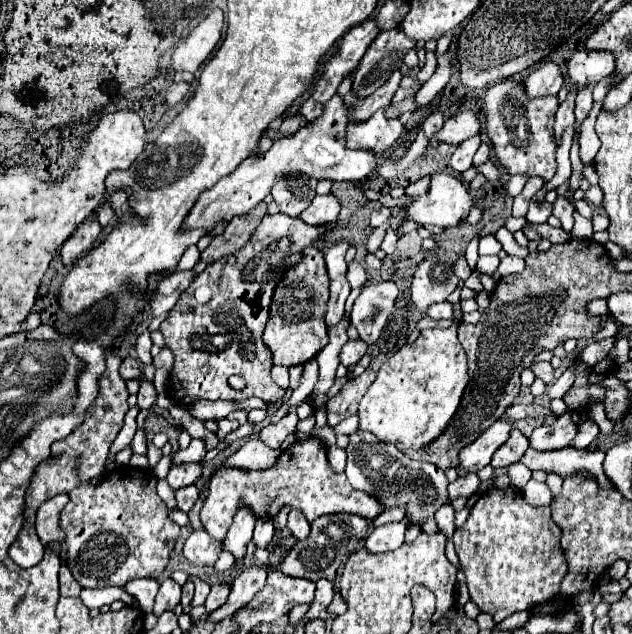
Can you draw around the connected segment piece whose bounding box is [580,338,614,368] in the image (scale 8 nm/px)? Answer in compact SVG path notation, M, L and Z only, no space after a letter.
M604 338L600 342L594 342L594 344L586 346L584 352L582 352L582 356L580 356L582 364L586 364L588 368L594 368L600 360L608 358L608 352L610 352L612 346L614 346L614 338Z

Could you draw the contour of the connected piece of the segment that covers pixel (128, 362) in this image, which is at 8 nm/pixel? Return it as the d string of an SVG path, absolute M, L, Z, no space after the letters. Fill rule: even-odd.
M126 358L126 360L122 360L122 366L120 366L120 376L124 378L124 380L132 380L132 378L138 378L140 376L140 362L136 360L136 358Z

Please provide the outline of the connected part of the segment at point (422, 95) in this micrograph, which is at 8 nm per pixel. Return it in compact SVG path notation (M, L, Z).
M444 52L444 54L438 56L438 66L436 66L436 72L432 74L432 78L416 92L418 108L426 106L448 84L450 76L452 76L452 66L450 66L450 60L448 60L448 52Z

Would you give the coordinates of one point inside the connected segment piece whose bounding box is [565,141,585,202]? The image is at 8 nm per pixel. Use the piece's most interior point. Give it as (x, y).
(577, 165)

